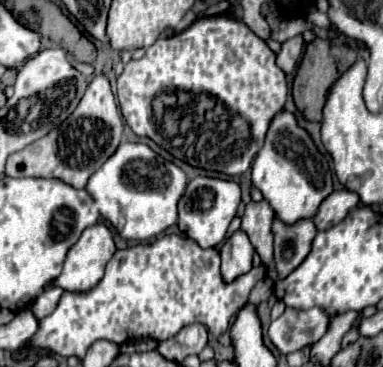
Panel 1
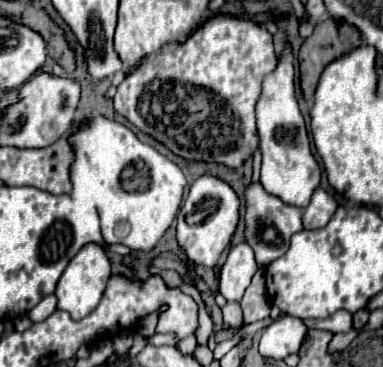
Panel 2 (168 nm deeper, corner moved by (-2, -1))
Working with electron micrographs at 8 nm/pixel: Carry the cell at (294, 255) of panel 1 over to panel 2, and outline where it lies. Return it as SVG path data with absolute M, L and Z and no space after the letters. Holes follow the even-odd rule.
M260 184L246 188L246 242L260 254L286 254L292 234L304 230L302 210L284 204L280 198L268 194Z

